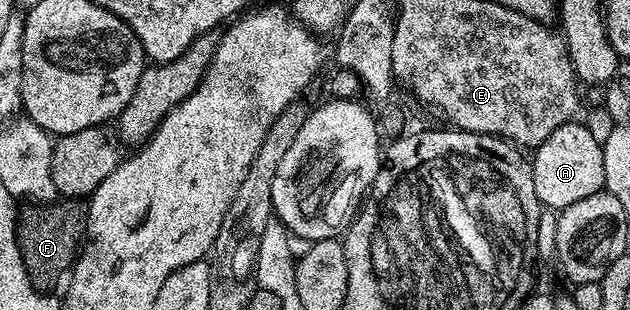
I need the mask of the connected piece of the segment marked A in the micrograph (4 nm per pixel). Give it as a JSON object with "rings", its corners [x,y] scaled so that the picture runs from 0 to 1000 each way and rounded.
{"rings":[[[905,387],[881,413],[881,426],[875,426],[844,487],[843,532],[852,648],[879,684],[897,677],[917,645],[932,645],[932,632],[944,632],[960,613],[954,465],[944,458],[921,390]]]}

